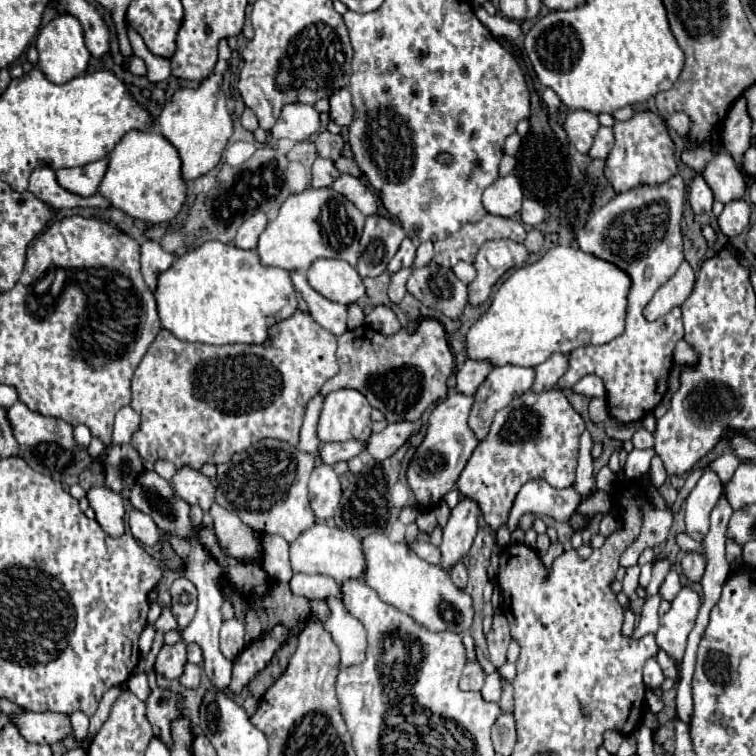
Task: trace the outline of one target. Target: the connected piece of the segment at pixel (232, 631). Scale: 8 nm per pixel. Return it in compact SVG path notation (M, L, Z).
M229 619L223 623L223 627L221 627L221 653L227 659L235 659L245 649L243 635L245 635L245 629L243 629L241 621Z

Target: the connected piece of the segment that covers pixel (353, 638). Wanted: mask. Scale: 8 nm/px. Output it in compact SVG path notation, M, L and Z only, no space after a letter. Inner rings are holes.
M327 597L327 603L331 617L325 621L325 629L341 651L341 667L361 665L367 649L367 631L363 629L363 623L347 613L341 599Z

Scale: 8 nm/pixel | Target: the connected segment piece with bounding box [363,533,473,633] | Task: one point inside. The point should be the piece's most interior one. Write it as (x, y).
(425, 592)

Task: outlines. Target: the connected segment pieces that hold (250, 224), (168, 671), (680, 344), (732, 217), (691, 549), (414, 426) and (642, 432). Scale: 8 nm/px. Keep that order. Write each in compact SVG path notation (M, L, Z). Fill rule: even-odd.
M251 213L251 217L247 217L243 221L243 225L237 231L235 237L235 245L241 249L255 249L257 247L257 237L261 235L261 231L267 225L267 215L265 213Z
M183 641L175 645L163 645L155 659L155 673L163 675L165 679L179 679L185 663L187 663L187 657L185 657Z
M681 339L681 341L677 341L675 351L673 351L673 357L675 357L675 363L677 363L677 365L695 363L695 353L693 353L693 349L691 349L683 339Z
M743 199L731 201L719 215L719 229L731 239L739 235L743 229L747 229L749 217L751 217L751 207Z
M687 533L677 535L677 543L679 543L679 547L681 547L685 553L705 553L705 551L703 551L703 543L691 539Z
M399 421L385 427L385 431L371 435L367 441L367 451L377 459L383 461L391 457L403 443L407 443L409 437L413 437L421 429L421 423L411 421Z
M639 429L635 435L633 435L633 445L635 449L647 449L647 447L653 447L653 435L647 431L647 429Z

